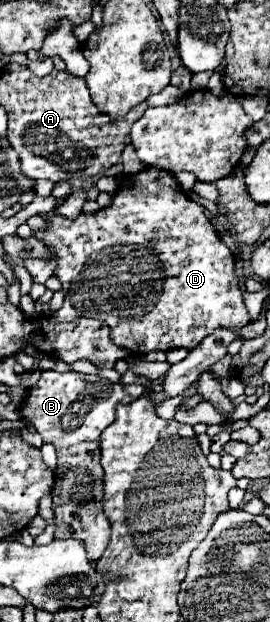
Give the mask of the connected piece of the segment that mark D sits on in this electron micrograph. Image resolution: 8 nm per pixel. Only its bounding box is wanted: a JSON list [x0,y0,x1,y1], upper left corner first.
[35,167,251,355]

